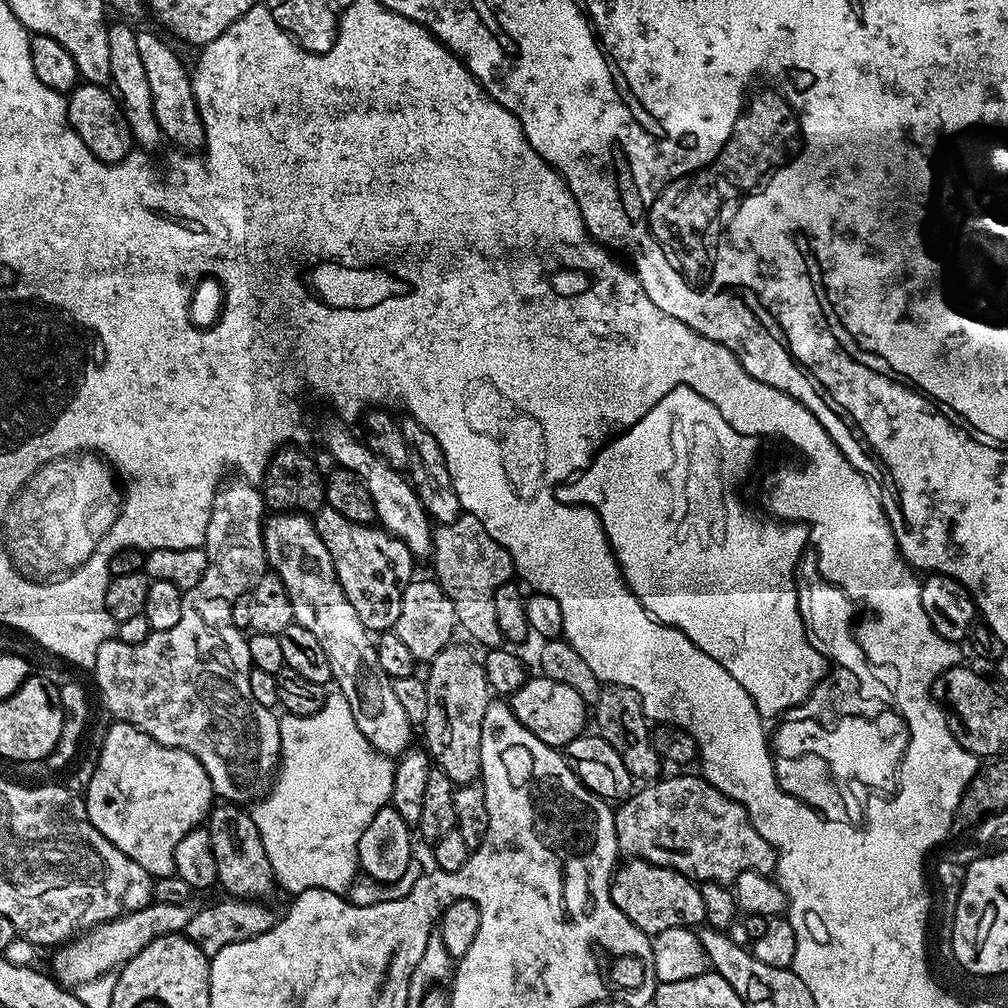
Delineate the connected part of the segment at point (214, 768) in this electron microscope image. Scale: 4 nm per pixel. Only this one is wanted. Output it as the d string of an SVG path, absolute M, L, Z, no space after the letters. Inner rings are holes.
M243 478L232 479L221 483L214 502L212 503L212 513L210 514L210 522L208 523L206 538L204 539L204 548L208 553L206 574L202 578L202 582L198 582L198 586L194 586L184 592L182 618L178 618L177 624L170 630L166 630L165 632L152 631L146 638L146 642L127 644L126 642L122 642L119 638L102 642L102 646L98 646L98 654L94 661L94 673L96 672L96 688L100 691L100 700L104 703L105 710L112 715L111 719L113 721L133 724L138 730L150 734L150 738L162 742L162 746L181 748L190 754L194 754L198 758L198 762L202 762L202 766L206 770L206 774L212 783L213 793L215 793L221 801L248 806L259 800L260 797L268 791L274 779L274 773L280 762L280 721L277 713L273 711L273 709L261 706L259 702L255 700L254 694L250 694L250 678L248 677L248 673L253 669L250 650L248 649L245 633L238 626L234 626L234 622L232 621L232 607L236 599L242 594L251 592L254 585L258 583L261 576L265 575L266 572L266 557L264 555L266 505L261 489L257 487L257 485L249 484L248 481Z

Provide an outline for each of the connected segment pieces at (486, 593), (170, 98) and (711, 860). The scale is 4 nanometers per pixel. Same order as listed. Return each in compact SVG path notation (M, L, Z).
M462 514L454 522L439 525L432 534L430 563L436 573L436 583L446 590L446 598L454 602L457 625L472 640L481 644L481 649L498 648L505 643L502 630L498 630L498 618L494 615L494 594L498 586L513 579L514 569L510 554L490 534L478 518Z
M137 31L138 54L146 66L146 82L150 82L150 94L158 126L165 137L168 136L180 150L196 150L204 142L204 122L192 93L192 77L189 69L184 69L180 56L160 36L152 32Z
M695 775L657 779L641 787L641 792L633 791L615 809L621 853L674 870L693 882L728 886L743 872L772 876L776 851L754 830L744 807L710 786L703 775Z

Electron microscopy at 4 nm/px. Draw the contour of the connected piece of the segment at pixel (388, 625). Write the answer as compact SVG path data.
M327 506L315 512L314 523L318 538L330 550L330 562L334 562L336 577L346 598L350 598L350 606L362 618L362 626L372 634L395 629L402 594L414 578L414 558L407 546L381 527L350 522L350 518L342 518L338 510Z

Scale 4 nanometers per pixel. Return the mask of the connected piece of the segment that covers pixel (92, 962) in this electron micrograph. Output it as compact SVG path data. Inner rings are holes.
M155 902L147 904L144 908L128 912L124 916L118 917L117 920L100 924L83 933L79 938L73 938L63 946L57 947L55 949L56 957L52 960L53 969L51 968L51 971L54 973L55 979L64 986L79 986L90 982L102 974L127 964L130 958L134 958L146 946L150 946L150 942L154 942L154 938L162 938L175 932L183 933L186 922L190 922L192 913L193 909L188 904L158 904Z

